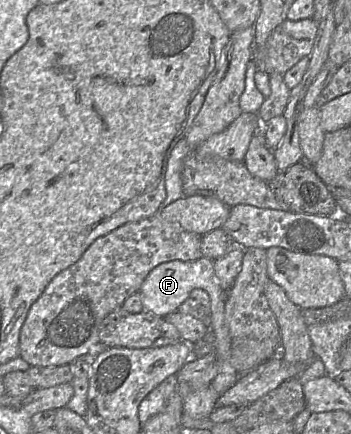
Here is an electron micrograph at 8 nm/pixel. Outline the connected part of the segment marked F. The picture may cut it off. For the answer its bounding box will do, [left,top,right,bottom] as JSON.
[139,257,239,396]

